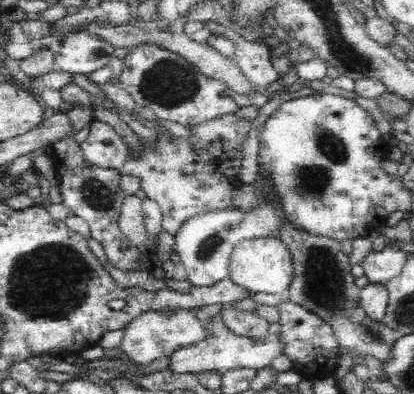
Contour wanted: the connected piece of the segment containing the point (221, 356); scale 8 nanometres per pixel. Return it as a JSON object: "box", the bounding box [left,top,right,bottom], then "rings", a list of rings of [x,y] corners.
{"box":[169,311,280,374],"rings":[[[219,311],[212,315],[206,323],[202,323],[204,337],[190,343],[190,345],[180,345],[170,356],[169,366],[172,371],[180,374],[204,373],[204,371],[217,371],[224,374],[229,371],[253,369],[258,371],[268,367],[274,357],[280,355],[280,346],[276,335],[267,335],[266,338],[255,340],[250,337],[236,335],[227,325],[223,312]]]}

